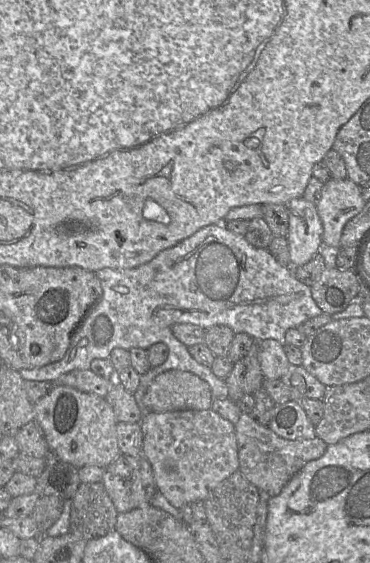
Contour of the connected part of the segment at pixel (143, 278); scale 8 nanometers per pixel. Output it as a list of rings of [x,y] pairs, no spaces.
[[[224,223],[205,226],[176,246],[160,252],[150,262],[133,269],[104,268],[96,272],[102,286],[99,302],[85,317],[72,336],[72,341],[64,357],[55,363],[35,369],[21,369],[20,376],[28,381],[53,383],[59,377],[74,370],[89,370],[94,359],[109,359],[115,348],[131,350],[142,348],[148,350],[156,343],[164,343],[169,348],[167,360],[140,376],[139,386],[134,393],[136,402],[142,412],[142,419],[149,413],[143,397],[159,374],[169,370],[191,372],[206,381],[215,399],[228,398],[226,381],[218,378],[211,367],[198,363],[189,353],[188,347],[181,343],[172,333],[172,326],[188,323],[208,329],[215,325],[226,325],[235,333],[247,333],[256,341],[274,339],[285,343],[285,333],[305,321],[321,315],[323,311],[312,298],[311,287],[300,282],[293,274],[292,267],[280,264],[268,249],[256,248],[245,236],[229,230]]]

